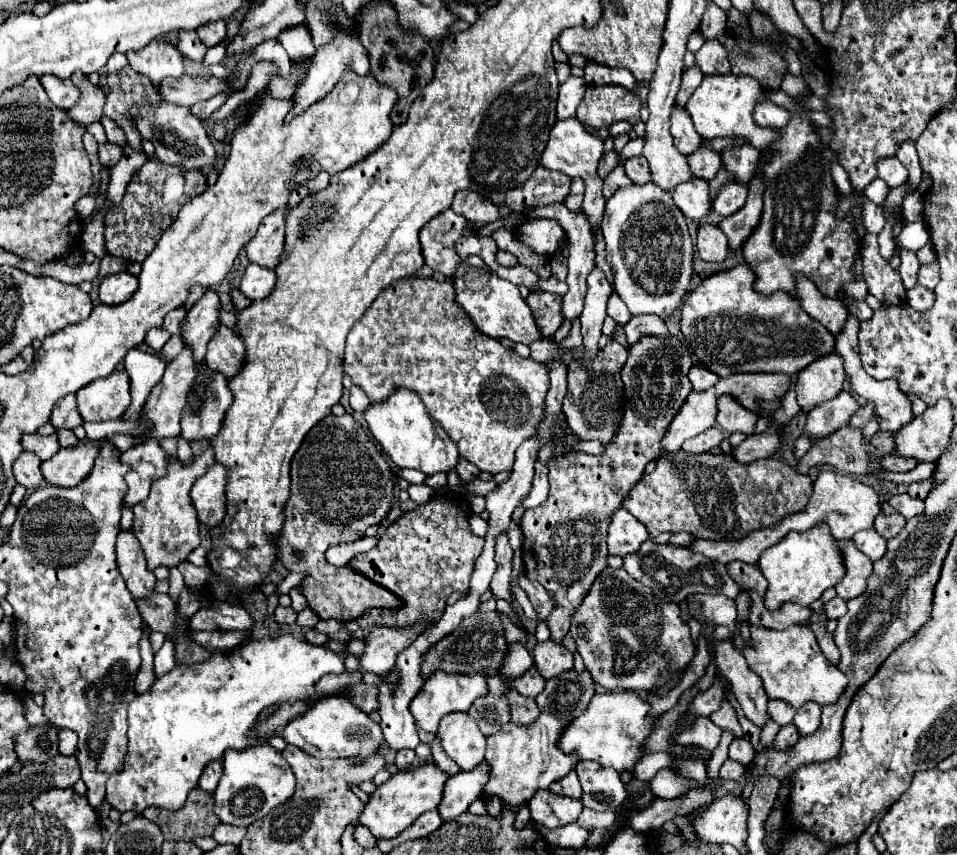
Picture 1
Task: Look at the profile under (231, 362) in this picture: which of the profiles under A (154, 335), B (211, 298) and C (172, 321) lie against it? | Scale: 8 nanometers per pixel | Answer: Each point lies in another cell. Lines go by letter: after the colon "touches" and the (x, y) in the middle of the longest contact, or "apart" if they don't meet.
A: apart
B: touches (208, 343)
C: apart

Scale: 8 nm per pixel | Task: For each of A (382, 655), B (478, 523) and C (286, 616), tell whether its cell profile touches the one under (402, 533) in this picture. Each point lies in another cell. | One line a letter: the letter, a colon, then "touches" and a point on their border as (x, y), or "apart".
A: touches (398, 626)
B: touches (471, 529)
C: apart

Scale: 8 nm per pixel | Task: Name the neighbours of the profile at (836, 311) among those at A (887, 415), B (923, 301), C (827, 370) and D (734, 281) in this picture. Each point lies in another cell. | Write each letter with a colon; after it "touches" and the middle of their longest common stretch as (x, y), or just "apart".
A: touches (843, 324)
B: apart
C: apart
D: touches (814, 317)

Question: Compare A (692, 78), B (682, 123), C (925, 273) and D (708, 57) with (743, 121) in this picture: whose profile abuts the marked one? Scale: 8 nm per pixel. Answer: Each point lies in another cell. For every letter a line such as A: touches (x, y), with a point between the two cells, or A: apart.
A: touches (694, 91)
B: touches (693, 124)
C: apart
D: touches (717, 74)

